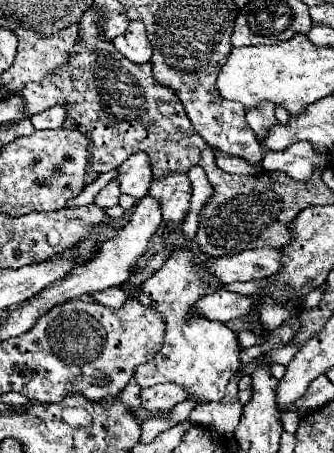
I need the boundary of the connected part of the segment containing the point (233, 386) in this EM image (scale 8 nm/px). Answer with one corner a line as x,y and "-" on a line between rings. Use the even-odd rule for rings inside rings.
255,357
249,365
241,367
241,369
231,377
231,381
229,381
229,385
227,385
227,391
225,391
225,397
223,397
221,401
203,403
203,405
195,407
195,409
189,413
189,421
199,423
199,425
207,425
207,427
215,429
215,431
221,433
221,435
231,435
231,433
235,431
235,425
239,423
241,411
243,411
243,405
241,405
239,399
237,399
237,381
239,381
243,375
251,375
257,365
261,365
261,357

